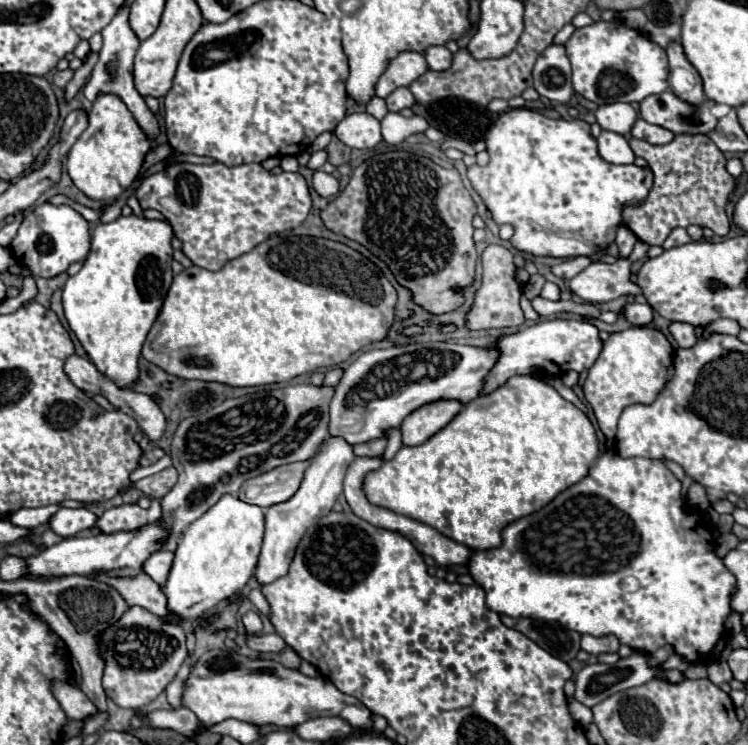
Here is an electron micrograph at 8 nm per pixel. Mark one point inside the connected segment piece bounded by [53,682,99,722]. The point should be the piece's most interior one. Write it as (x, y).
(77, 706)

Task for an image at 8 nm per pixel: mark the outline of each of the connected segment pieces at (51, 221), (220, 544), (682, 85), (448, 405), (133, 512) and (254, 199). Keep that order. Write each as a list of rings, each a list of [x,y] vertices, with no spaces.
[[[39,204],[25,212],[19,232],[11,242],[11,250],[19,264],[25,262],[25,266],[31,268],[33,276],[55,278],[73,262],[79,262],[89,254],[89,222],[67,204]]]
[[[223,496],[209,512],[197,518],[179,538],[175,560],[167,582],[161,586],[167,598],[163,622],[179,624],[179,618],[193,622],[221,600],[241,592],[253,574],[263,540],[263,508],[241,502],[237,496]]]
[[[679,40],[671,42],[667,48],[667,58],[669,58],[669,86],[671,90],[685,102],[689,104],[701,104],[705,100],[703,94],[703,82],[699,72],[691,66],[691,62],[685,56],[685,50]]]
[[[441,400],[433,402],[427,406],[421,406],[419,410],[411,412],[403,424],[401,424],[401,434],[403,434],[403,444],[405,446],[419,446],[427,442],[433,434],[437,434],[443,426],[447,426],[455,414],[459,414],[461,404],[455,400]]]
[[[151,500],[149,510],[143,510],[137,504],[125,504],[125,506],[107,510],[97,520],[97,528],[101,528],[101,532],[107,532],[107,534],[113,534],[119,530],[135,530],[135,528],[141,528],[149,522],[159,520],[161,514],[163,514],[161,500]]]
[[[173,164],[167,166],[163,172],[157,172],[141,182],[137,188],[137,200],[143,210],[157,210],[161,212],[171,228],[173,234],[181,240],[183,254],[199,268],[205,270],[221,270],[229,260],[239,258],[267,240],[271,234],[281,234],[299,226],[309,210],[311,210],[311,196],[309,186],[301,174],[281,172],[277,176],[269,174],[261,164],[241,164],[235,168],[227,168],[223,164]]]

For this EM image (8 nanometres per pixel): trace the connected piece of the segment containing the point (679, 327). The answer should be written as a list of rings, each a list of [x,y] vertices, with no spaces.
[[[673,322],[673,324],[669,326],[669,330],[671,330],[673,338],[677,340],[679,348],[685,348],[685,350],[687,350],[687,348],[695,346],[697,336],[695,336],[695,328],[693,328],[691,324],[685,324],[685,322]]]

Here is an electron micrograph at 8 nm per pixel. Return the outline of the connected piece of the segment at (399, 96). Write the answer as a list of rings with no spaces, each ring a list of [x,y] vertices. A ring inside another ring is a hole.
[[[397,88],[393,94],[387,96],[385,102],[391,112],[401,112],[403,108],[411,108],[415,104],[415,98],[409,88]]]

